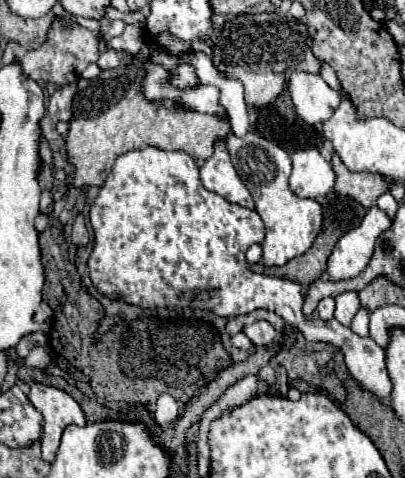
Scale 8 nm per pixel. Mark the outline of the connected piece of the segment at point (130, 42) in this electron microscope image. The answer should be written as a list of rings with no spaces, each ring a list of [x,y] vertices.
[[[126,24],[124,28],[124,34],[118,36],[118,38],[110,38],[106,42],[106,48],[112,48],[112,50],[126,50],[130,54],[138,54],[140,48],[144,44],[144,34],[138,26],[134,24]]]

